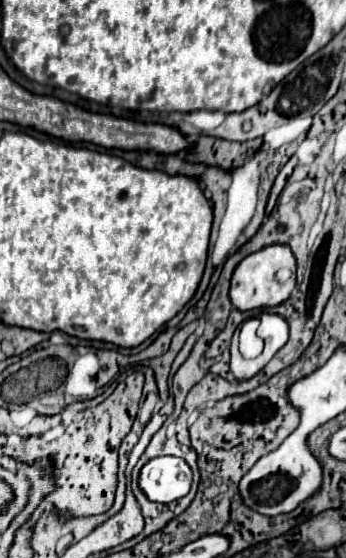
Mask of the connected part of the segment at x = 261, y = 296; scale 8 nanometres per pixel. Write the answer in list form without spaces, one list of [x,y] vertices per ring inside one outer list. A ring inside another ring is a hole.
[[[270,245],[270,247],[264,247],[256,253],[248,255],[234,269],[230,299],[232,299],[232,305],[240,311],[250,311],[250,309],[258,309],[258,307],[274,307],[290,297],[294,285],[296,285],[296,261],[294,261],[290,247],[288,245]],[[282,269],[292,273],[286,281],[280,281],[276,277],[276,273],[280,273]]]

